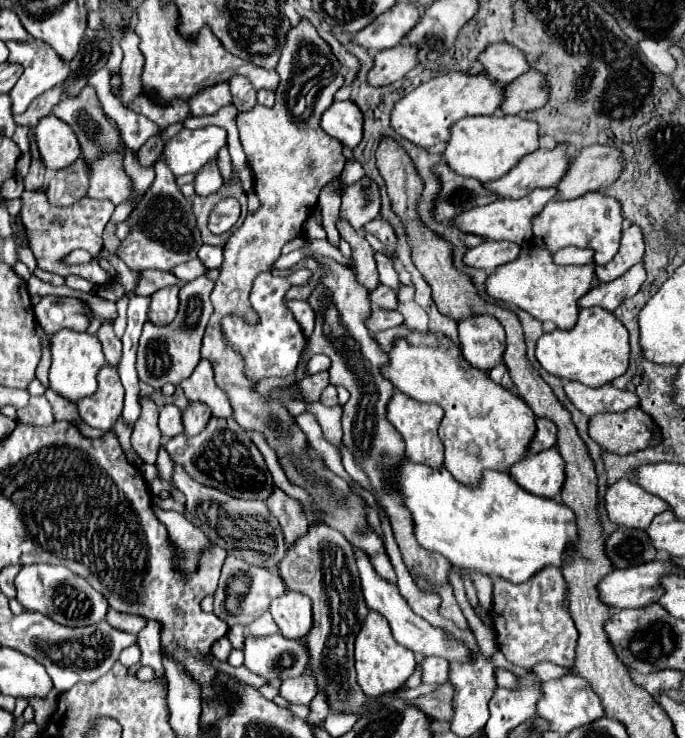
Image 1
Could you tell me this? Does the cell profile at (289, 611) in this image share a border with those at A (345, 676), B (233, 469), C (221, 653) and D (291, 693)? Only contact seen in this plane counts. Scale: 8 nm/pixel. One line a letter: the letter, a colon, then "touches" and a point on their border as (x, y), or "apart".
A: touches (311, 606)
B: apart
C: apart
D: apart

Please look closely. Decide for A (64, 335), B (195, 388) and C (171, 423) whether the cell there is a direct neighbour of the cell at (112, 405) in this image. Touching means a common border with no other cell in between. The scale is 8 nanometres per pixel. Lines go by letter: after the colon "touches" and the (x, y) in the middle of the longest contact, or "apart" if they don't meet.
A: touches (96, 385)
B: apart
C: apart

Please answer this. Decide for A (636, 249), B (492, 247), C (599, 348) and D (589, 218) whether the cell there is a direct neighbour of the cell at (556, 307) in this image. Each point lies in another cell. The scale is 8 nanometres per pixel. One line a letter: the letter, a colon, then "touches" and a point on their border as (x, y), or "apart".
A: touches (595, 273)
B: touches (512, 260)
C: touches (575, 323)
D: touches (542, 247)

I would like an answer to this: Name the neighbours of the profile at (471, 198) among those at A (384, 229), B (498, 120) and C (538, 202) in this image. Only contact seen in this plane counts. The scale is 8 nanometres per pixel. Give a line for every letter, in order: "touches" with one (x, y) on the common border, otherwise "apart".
A: apart
B: touches (462, 174)
C: touches (473, 207)

